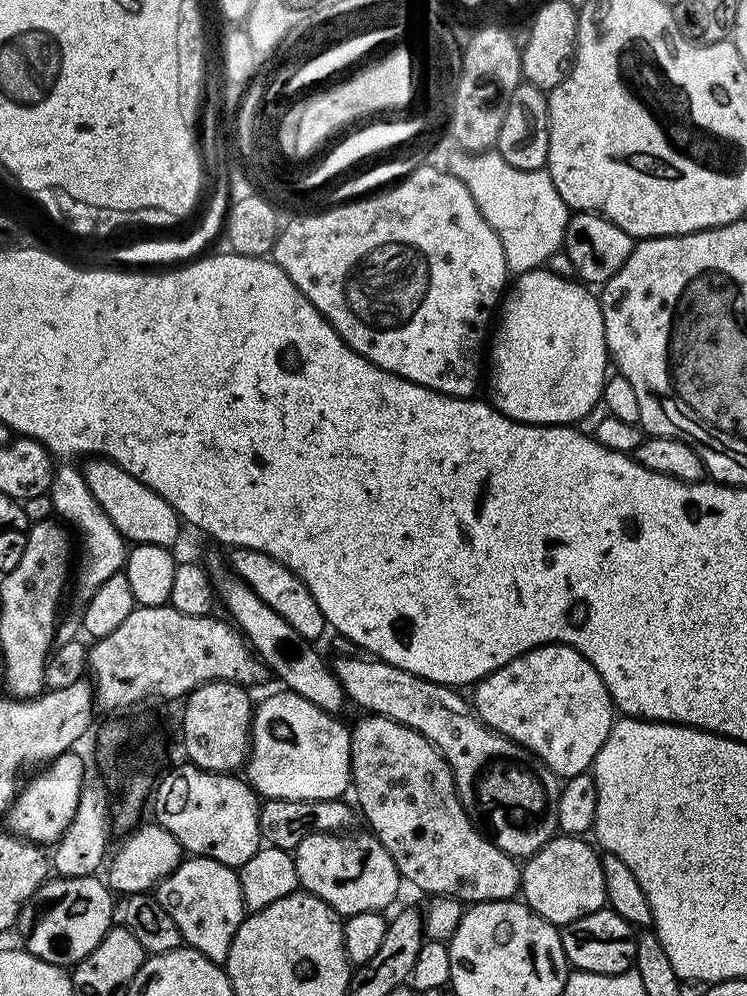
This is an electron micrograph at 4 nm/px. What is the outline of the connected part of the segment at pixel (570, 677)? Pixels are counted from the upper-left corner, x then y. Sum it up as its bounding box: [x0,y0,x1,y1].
[470,644,614,778]

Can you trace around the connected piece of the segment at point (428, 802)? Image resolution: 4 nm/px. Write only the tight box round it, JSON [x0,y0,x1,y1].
[350,714,521,905]

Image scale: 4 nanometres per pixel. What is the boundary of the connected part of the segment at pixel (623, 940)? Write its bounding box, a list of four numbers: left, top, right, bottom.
[560,906,637,976]

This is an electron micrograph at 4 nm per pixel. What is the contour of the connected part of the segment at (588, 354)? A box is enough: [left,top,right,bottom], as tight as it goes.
[486,267,610,426]

